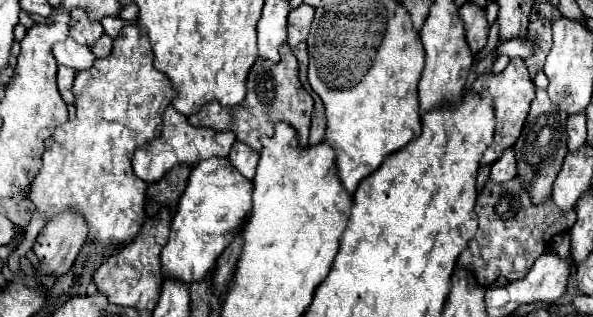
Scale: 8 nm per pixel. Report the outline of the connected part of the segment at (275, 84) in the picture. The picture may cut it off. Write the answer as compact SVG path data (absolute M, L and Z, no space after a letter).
M283 46L281 50L281 60L277 64L267 64L265 60L257 58L253 64L249 78L247 78L247 98L243 104L235 108L223 108L219 102L209 102L201 108L201 112L189 116L189 124L193 126L209 126L217 132L231 130L239 142L247 144L255 152L261 150L259 138L263 134L271 136L275 124L287 122L291 124L297 134L299 134L299 148L307 148L307 136L309 136L309 122L311 122L311 112L313 112L313 98L311 94L301 86L297 78L297 60L291 54L289 46Z

